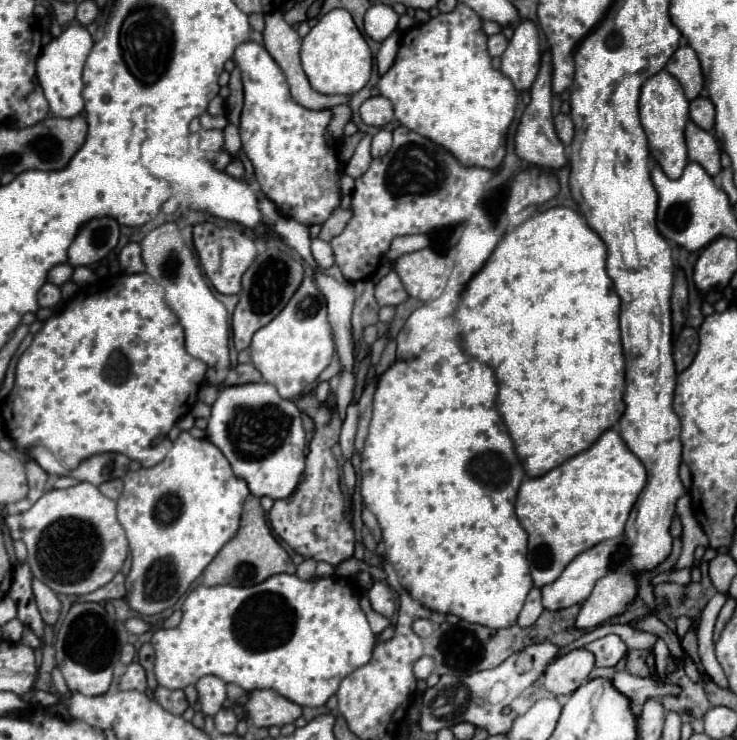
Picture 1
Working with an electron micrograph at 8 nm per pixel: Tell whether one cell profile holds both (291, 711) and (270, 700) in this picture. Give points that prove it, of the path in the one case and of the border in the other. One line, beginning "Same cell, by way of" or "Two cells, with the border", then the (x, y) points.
Same cell, by way of (281, 706)

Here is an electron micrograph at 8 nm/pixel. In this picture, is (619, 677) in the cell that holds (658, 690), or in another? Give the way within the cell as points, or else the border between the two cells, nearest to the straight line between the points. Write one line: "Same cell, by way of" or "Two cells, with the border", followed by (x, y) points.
Same cell, by way of (648, 687)

